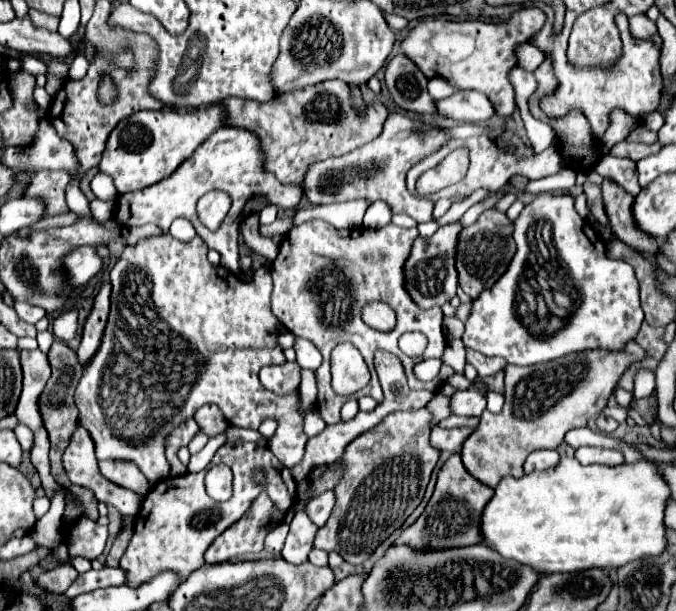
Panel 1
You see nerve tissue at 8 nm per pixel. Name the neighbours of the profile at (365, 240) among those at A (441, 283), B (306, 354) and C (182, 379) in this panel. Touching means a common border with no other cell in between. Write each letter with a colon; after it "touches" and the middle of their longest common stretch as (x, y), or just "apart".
A: touches (404, 286)
B: touches (315, 346)
C: touches (270, 295)

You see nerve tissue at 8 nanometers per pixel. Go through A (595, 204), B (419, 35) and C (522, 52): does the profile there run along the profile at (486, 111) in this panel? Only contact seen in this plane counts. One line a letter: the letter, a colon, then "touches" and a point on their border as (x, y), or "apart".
A: apart
B: touches (484, 95)
C: apart

